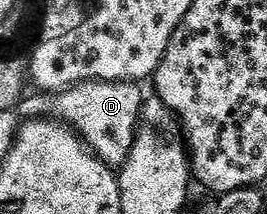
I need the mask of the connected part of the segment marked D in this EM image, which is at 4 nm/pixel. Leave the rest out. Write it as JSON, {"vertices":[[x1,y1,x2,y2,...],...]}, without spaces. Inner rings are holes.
{"vertices":[[79,82,60,92,30,93,20,103,19,114,25,120,56,120,64,124,103,165,120,168,133,147,133,133,141,111,143,94,137,90,140,89,136,85,127,82]]}

